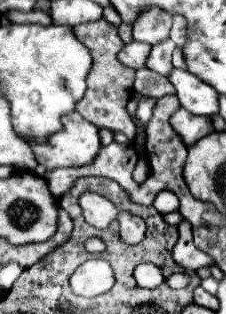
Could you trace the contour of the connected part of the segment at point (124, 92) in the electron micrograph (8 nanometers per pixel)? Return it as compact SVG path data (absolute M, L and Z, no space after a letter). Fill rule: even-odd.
M101 18L95 22L79 24L73 28L73 32L79 38L79 42L87 44L87 48L93 56L93 68L87 76L87 92L85 92L83 100L77 104L77 112L99 128L109 128L113 132L123 132L129 138L135 138L135 124L131 122L131 118L125 110L129 96L133 94L135 70L117 60L117 54L123 48L123 40L119 38L117 28L113 24L109 24L105 18Z

